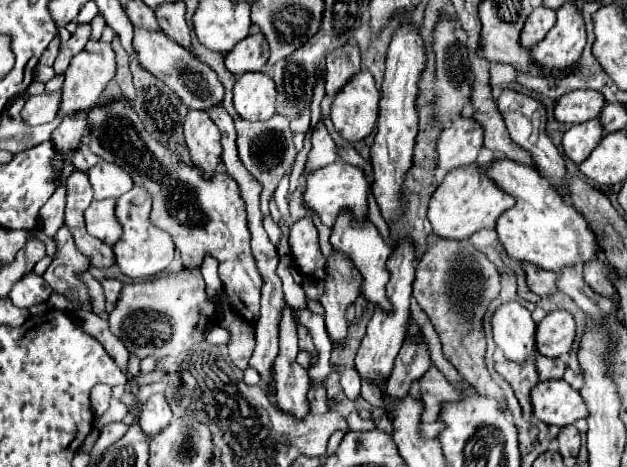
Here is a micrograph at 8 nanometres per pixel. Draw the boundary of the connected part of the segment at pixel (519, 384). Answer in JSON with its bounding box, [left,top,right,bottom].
[495,361,539,421]

